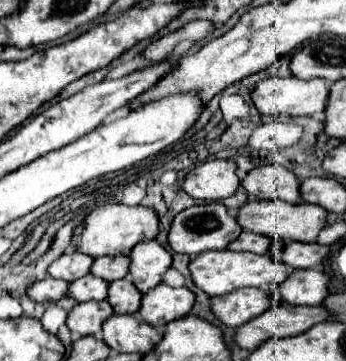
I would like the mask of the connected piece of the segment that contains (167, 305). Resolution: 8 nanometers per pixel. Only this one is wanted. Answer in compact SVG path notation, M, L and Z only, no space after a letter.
M169 268L156 288L142 296L140 318L154 328L164 328L164 324L182 318L194 306L194 294L185 286L184 276L174 268Z

